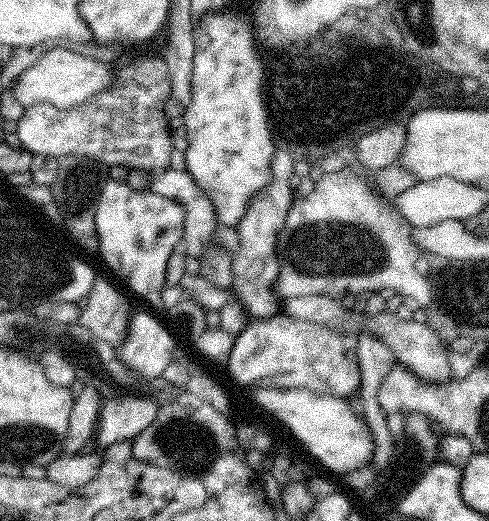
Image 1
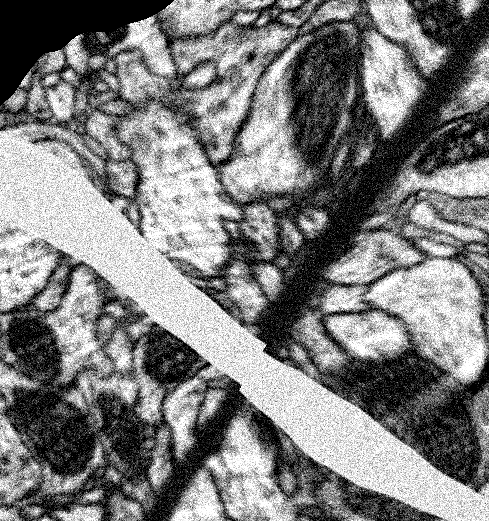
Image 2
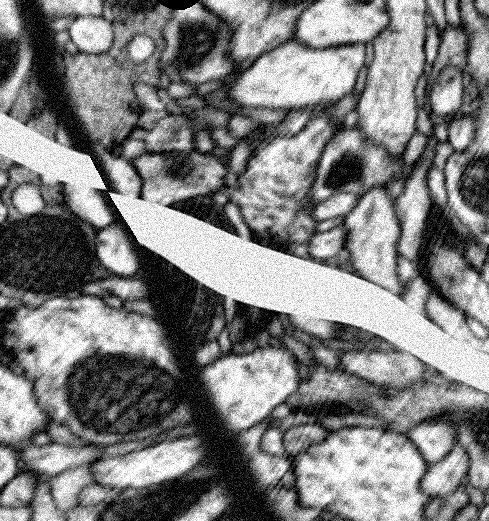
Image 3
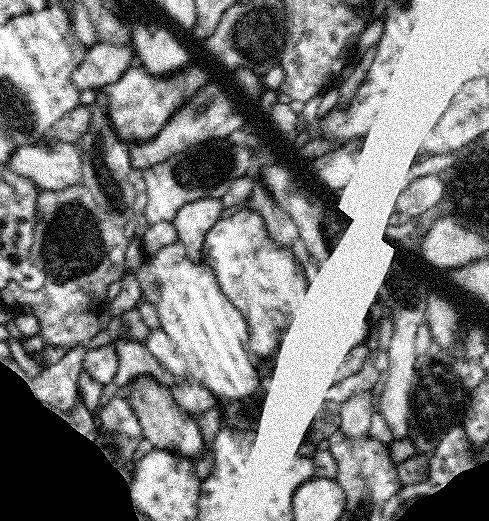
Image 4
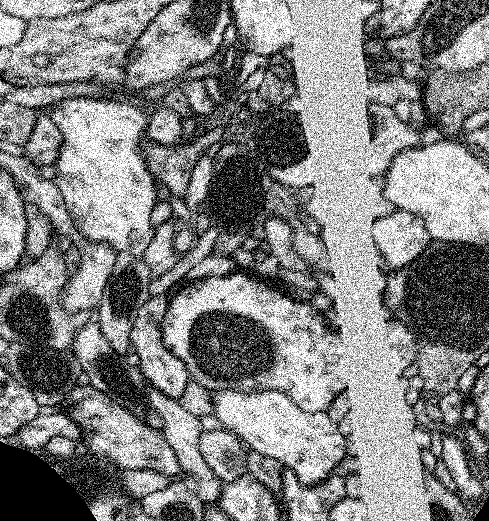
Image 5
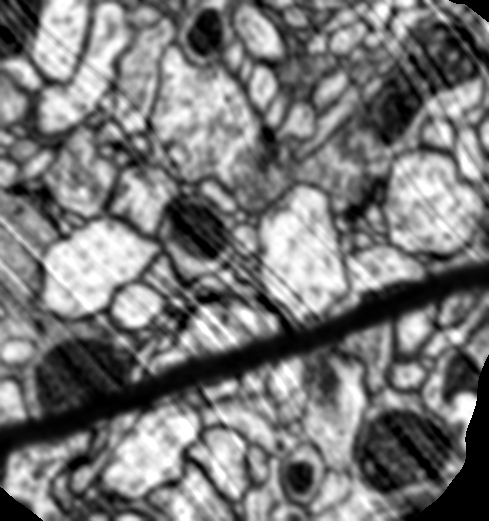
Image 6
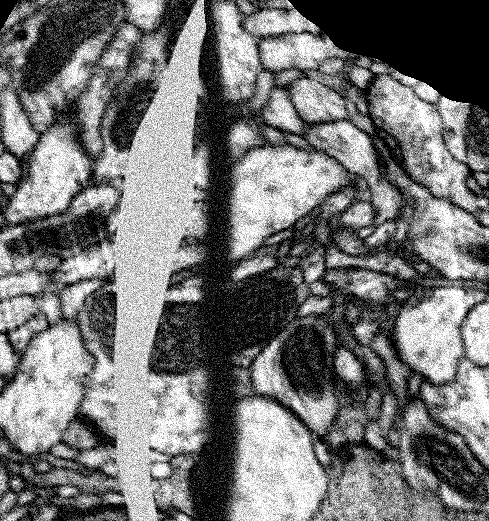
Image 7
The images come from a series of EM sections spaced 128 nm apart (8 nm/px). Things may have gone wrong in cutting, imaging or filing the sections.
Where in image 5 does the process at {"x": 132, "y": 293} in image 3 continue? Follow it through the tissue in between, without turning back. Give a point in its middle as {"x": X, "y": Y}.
{"x": 278, "y": 233}

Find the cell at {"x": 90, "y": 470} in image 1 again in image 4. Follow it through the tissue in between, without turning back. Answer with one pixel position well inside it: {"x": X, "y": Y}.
{"x": 0, "y": 145}

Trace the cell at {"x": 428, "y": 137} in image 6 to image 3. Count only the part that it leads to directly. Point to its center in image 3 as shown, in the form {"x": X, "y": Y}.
{"x": 434, "y": 438}

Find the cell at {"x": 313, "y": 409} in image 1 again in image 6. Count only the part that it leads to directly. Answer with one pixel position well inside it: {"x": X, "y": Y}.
{"x": 154, "y": 449}

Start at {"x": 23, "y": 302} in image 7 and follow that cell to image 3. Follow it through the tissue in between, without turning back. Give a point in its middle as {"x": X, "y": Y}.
{"x": 21, "y": 489}

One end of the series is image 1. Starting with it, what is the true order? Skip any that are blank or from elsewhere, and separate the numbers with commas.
1, 4, 2, 5, 7, 3, 6

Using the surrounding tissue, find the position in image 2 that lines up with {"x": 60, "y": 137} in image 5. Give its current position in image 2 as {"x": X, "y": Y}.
{"x": 156, "y": 173}

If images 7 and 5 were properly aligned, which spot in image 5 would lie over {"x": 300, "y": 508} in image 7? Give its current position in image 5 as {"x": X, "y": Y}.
{"x": 466, "y": 165}

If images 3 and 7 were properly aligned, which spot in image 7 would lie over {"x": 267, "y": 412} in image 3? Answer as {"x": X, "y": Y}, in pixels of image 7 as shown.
{"x": 243, "y": 169}

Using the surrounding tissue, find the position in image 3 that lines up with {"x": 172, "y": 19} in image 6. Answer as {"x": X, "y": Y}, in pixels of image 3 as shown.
{"x": 360, "y": 110}

